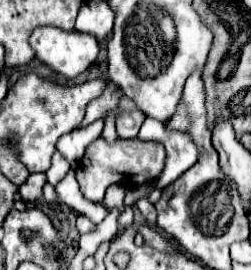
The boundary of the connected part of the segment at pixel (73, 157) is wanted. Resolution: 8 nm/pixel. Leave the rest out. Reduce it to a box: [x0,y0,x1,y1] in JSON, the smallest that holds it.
[57,118,103,168]

